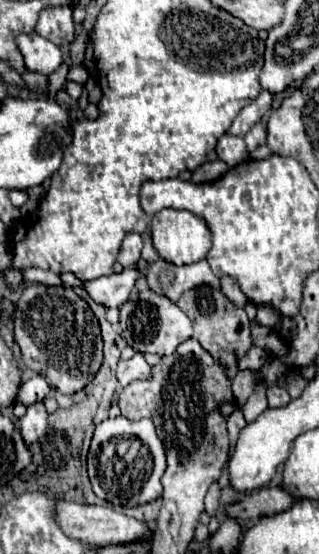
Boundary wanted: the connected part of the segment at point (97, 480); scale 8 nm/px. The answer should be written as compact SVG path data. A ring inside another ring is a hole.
M120 415L120 417L108 417L96 425L92 445L88 451L88 475L96 497L112 505L124 505L124 507L136 507L142 503L156 501L162 495L160 477L164 475L164 471L166 471L166 451L156 435L152 419L130 421ZM120 443L124 443L126 447L126 453L122 457L118 455ZM120 459L128 463L122 473L116 471Z

